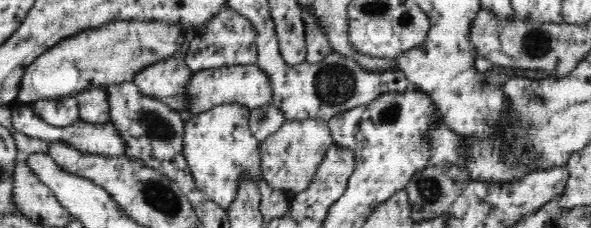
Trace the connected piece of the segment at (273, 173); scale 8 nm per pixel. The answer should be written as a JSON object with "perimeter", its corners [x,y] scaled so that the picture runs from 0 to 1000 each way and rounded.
{"perimeter":[[[538,522],[486,531],[455,592],[440,658],[442,776],[455,816],[479,833],[491,860],[516,838],[530,794],[553,658],[565,632],[555,535]]]}

